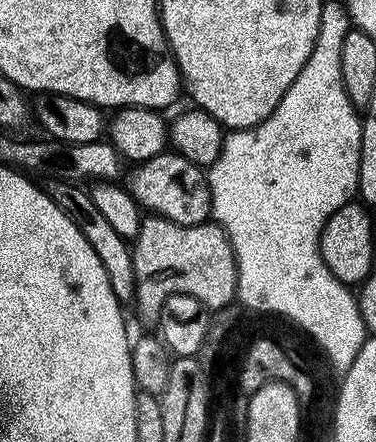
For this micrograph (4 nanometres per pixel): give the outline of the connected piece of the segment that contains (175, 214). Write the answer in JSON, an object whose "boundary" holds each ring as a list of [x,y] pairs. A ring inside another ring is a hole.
{"boundary":[[[167,151],[135,166],[127,174],[126,188],[137,204],[157,216],[178,222],[181,226],[205,224],[210,217],[211,195],[205,170],[179,153]]]}

